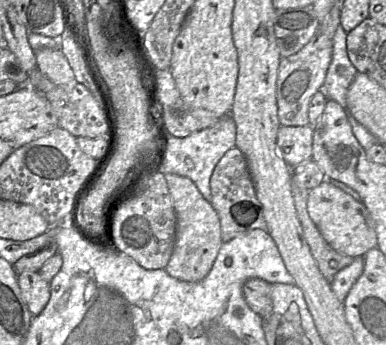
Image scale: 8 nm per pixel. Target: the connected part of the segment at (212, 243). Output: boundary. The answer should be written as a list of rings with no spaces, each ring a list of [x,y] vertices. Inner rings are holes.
[[[176,174],[164,175],[176,215],[175,243],[165,270],[176,279],[198,282],[210,272],[223,243],[220,219],[211,203],[203,197],[191,179]]]

